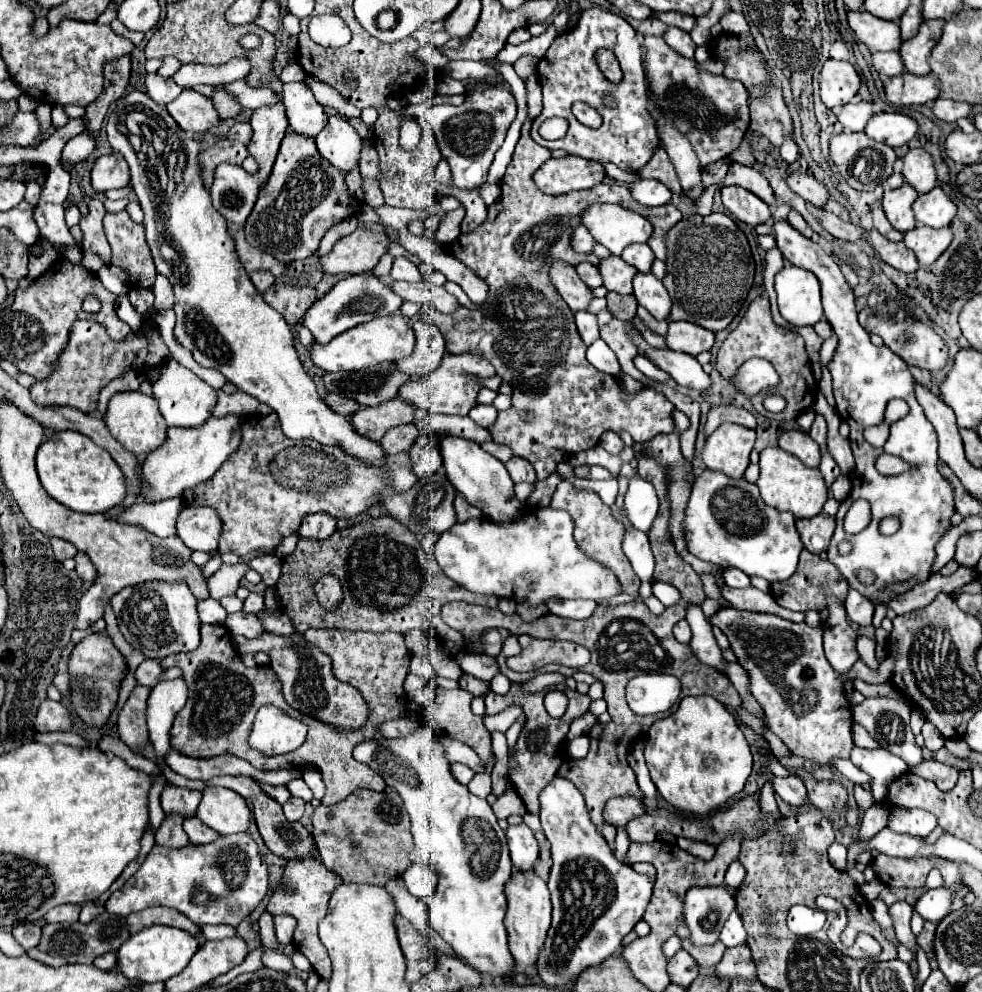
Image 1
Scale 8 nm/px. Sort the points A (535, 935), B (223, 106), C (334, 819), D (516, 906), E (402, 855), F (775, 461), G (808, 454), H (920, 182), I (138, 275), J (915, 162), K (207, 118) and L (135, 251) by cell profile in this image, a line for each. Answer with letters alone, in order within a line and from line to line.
A D
B
C E
F
G
H J
I L
K

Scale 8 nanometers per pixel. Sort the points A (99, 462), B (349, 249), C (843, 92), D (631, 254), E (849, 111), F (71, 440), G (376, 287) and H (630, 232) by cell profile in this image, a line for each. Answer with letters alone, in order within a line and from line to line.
A F
B
C
D
E
G
H

